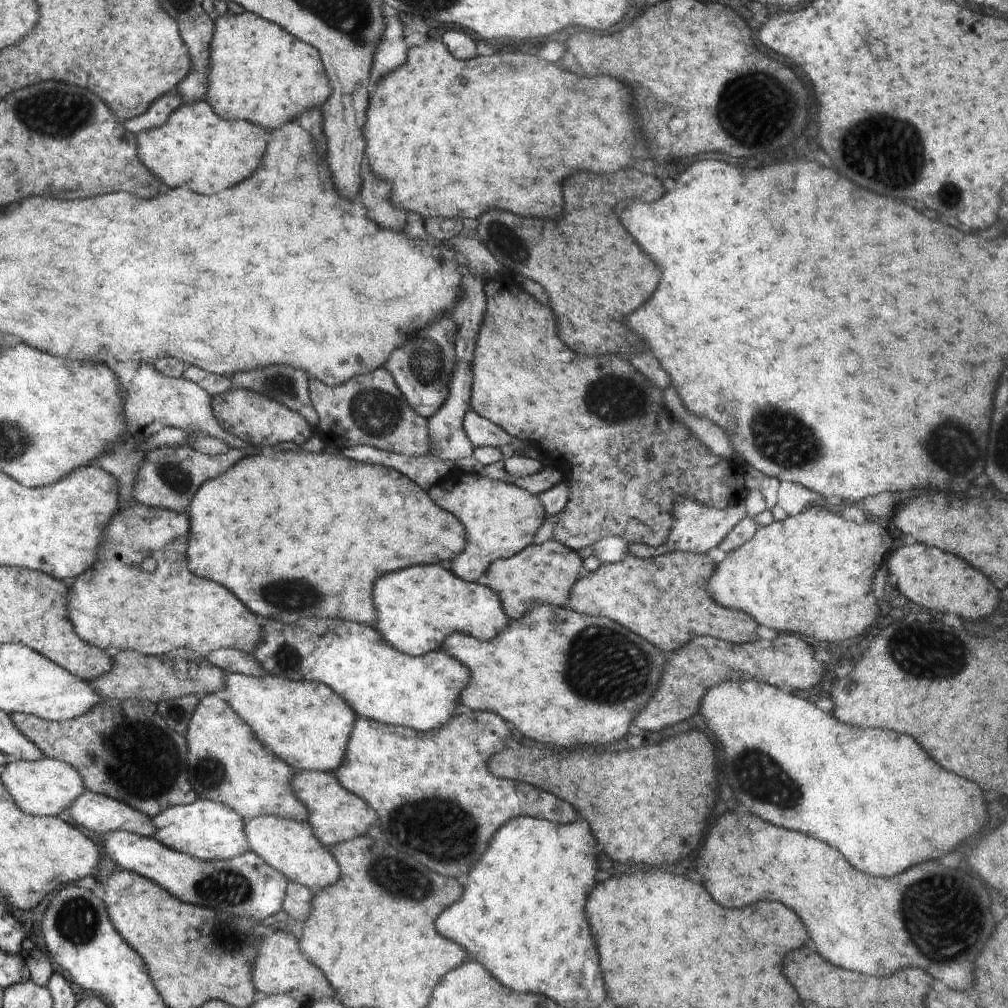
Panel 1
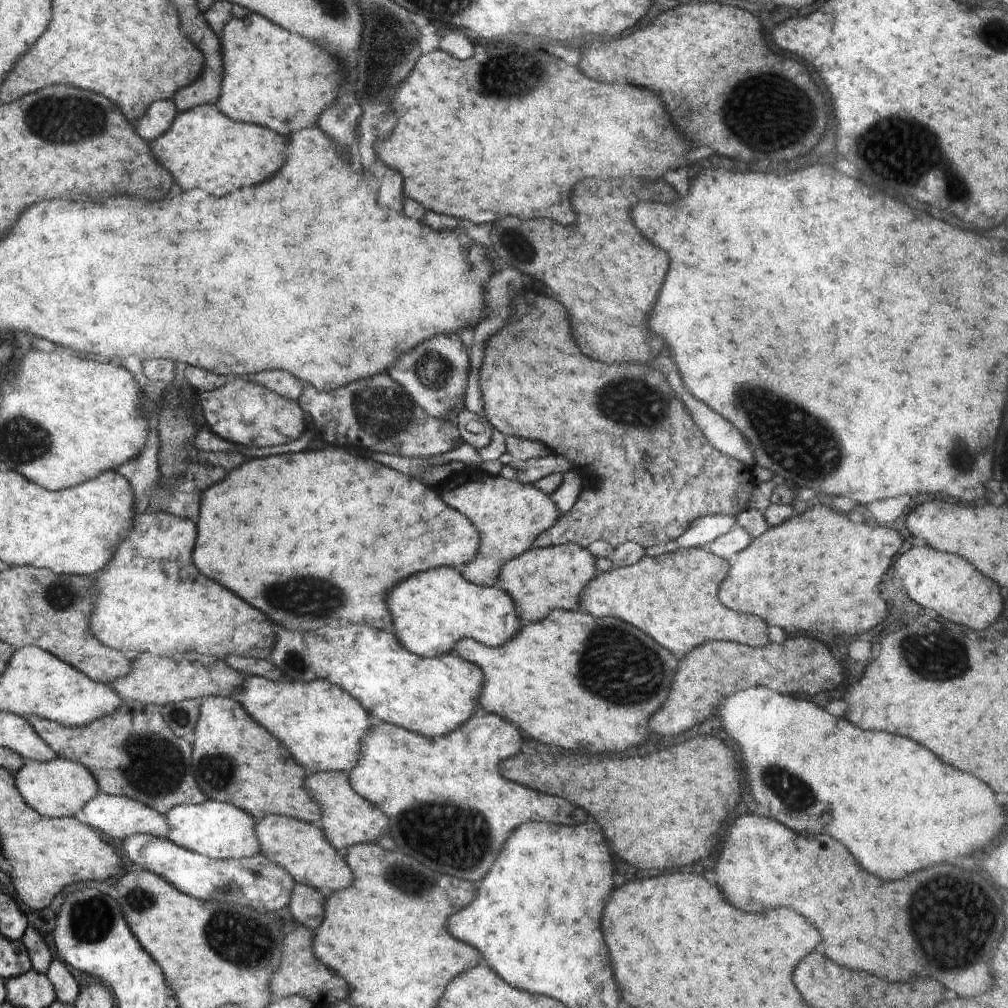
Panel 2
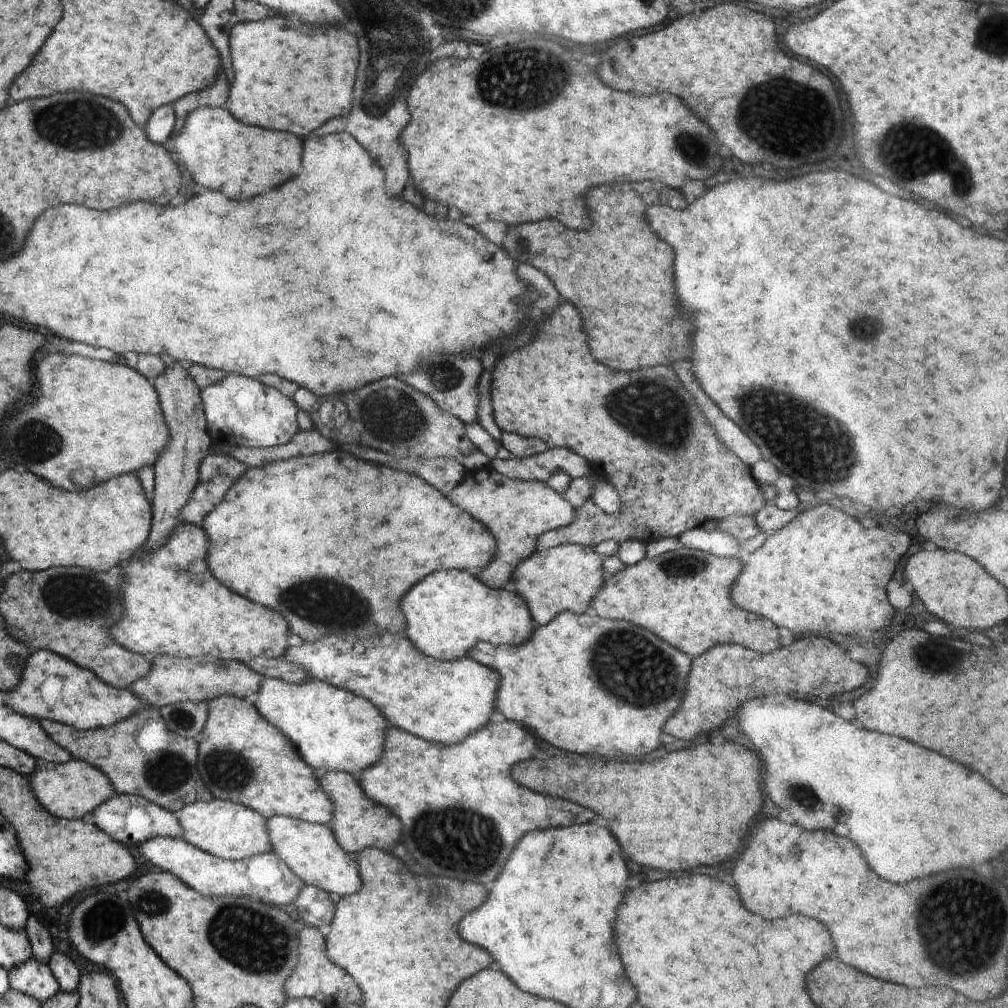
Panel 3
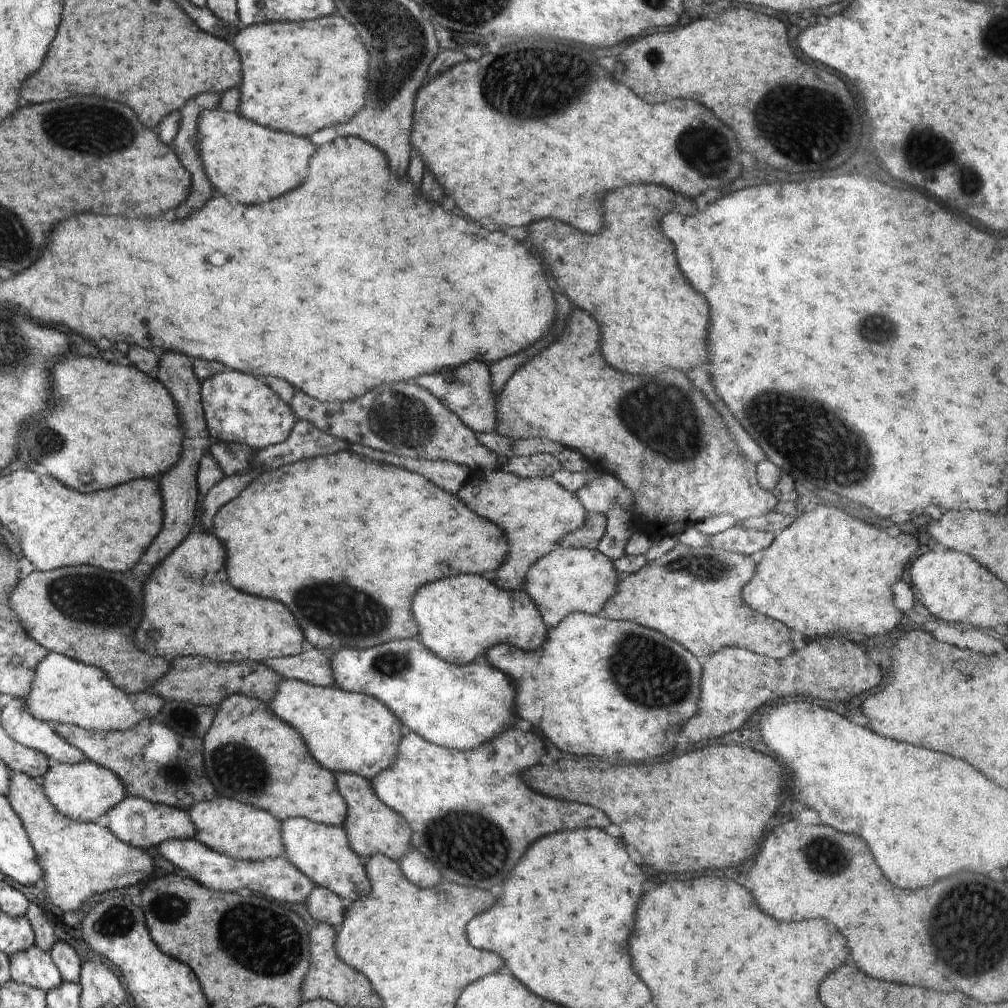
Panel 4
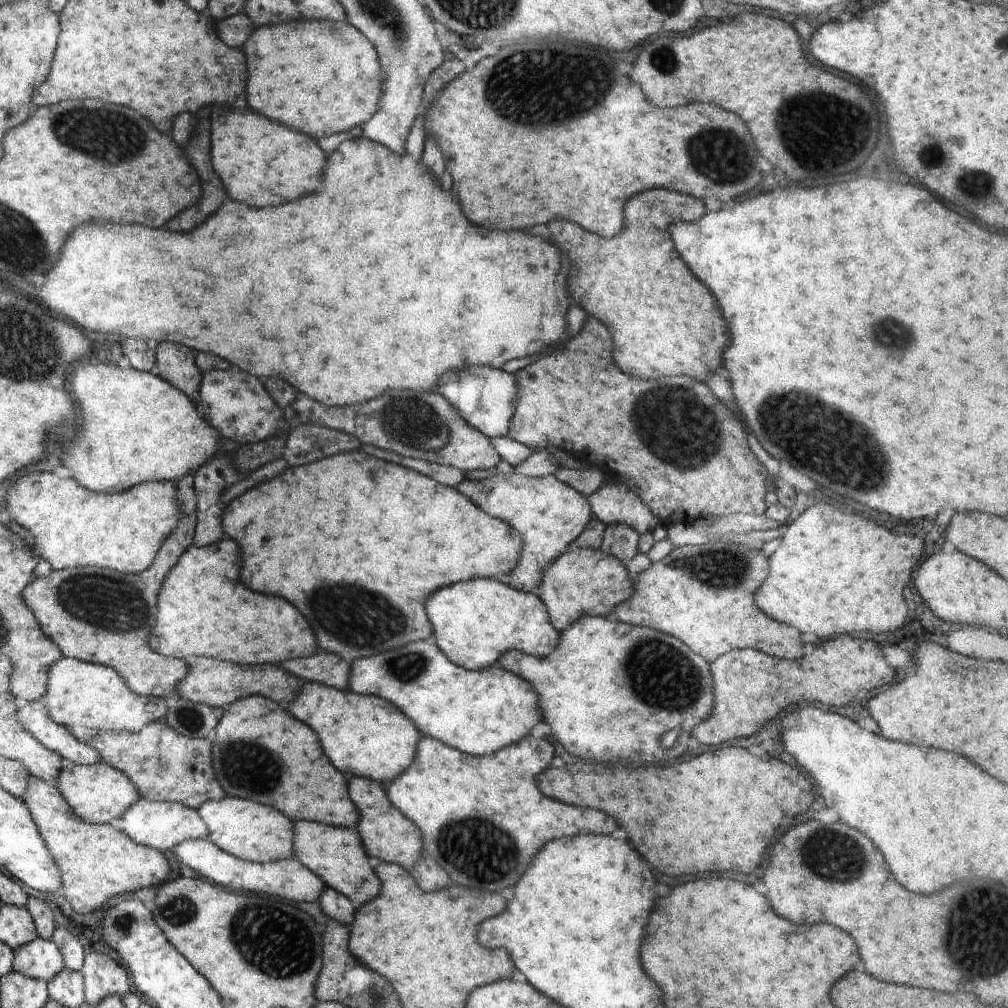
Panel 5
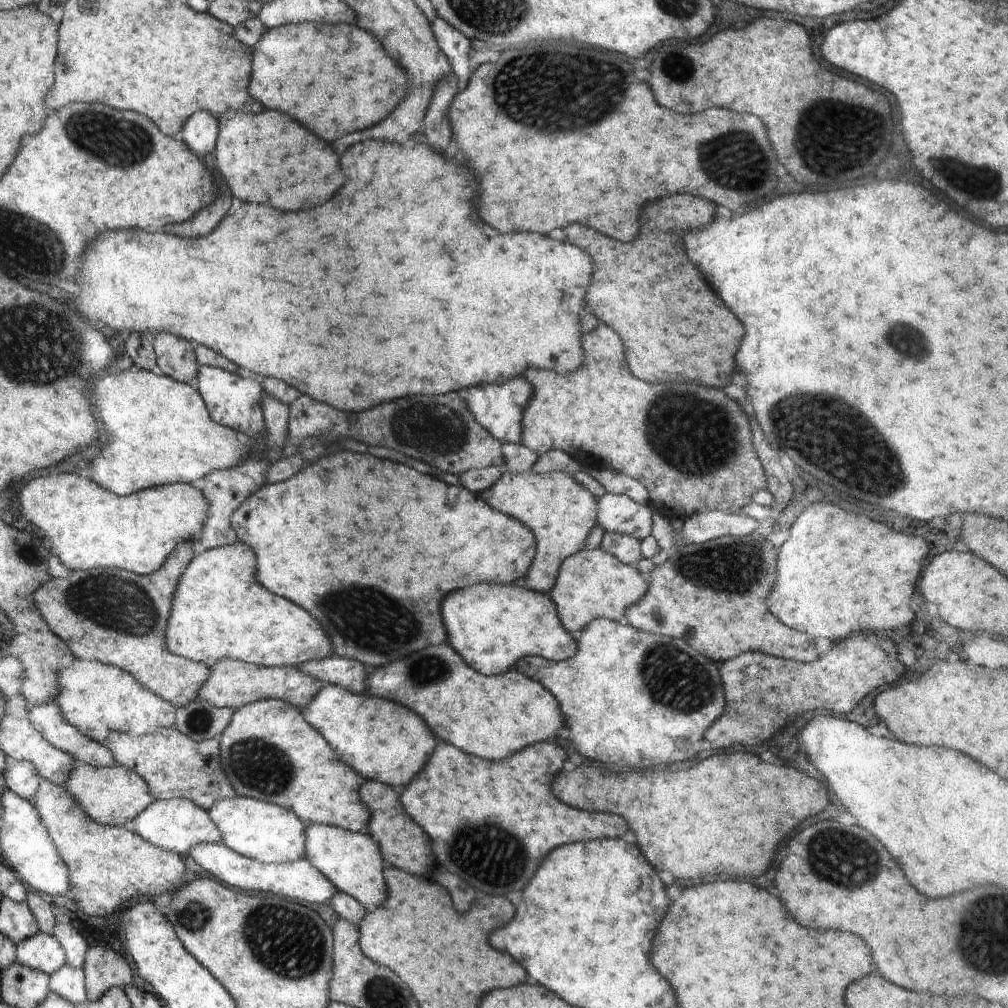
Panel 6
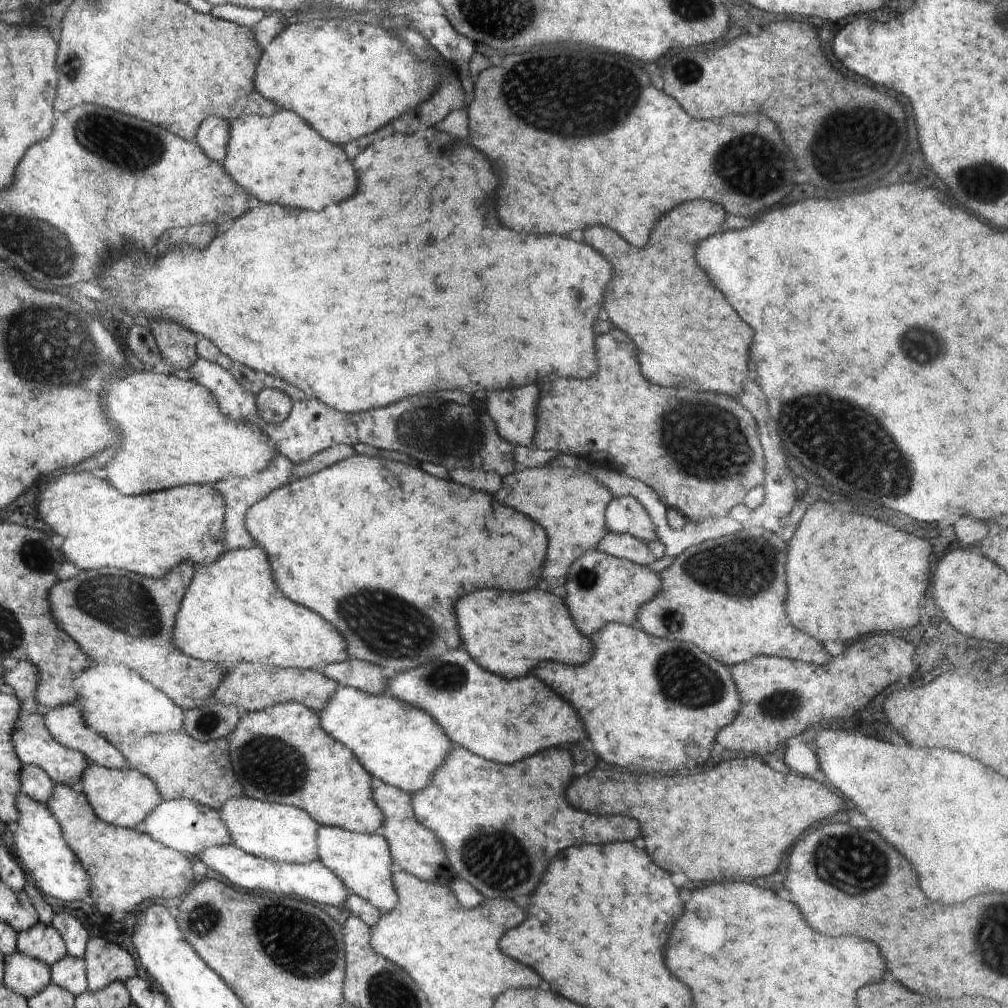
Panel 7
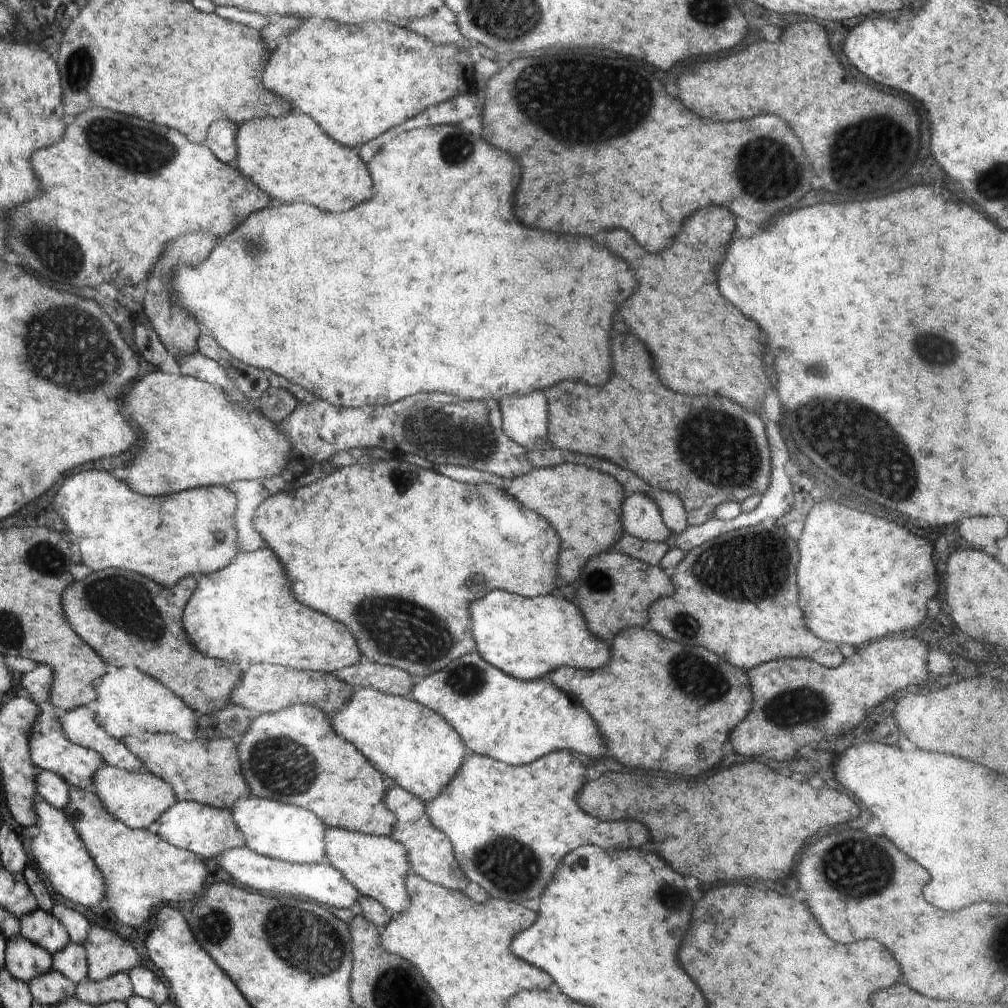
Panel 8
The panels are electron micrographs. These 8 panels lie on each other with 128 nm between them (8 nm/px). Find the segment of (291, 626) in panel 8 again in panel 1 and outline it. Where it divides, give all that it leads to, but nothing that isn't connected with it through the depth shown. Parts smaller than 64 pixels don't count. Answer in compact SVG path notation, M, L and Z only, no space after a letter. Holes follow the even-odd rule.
M135 502L110 519L90 572L78 575L74 586L69 582L69 617L82 640L107 652L129 650L145 655L168 654L182 646L190 646L203 656L229 648L254 652L263 631L257 615L220 584L198 576L192 576L190 584L190 571L186 568L191 525L188 516L189 513ZM170 542L178 542L178 546L166 548ZM146 552L158 552L156 566L150 561L156 570L142 568ZM170 562L174 564L174 574L156 574L162 568L166 570Z

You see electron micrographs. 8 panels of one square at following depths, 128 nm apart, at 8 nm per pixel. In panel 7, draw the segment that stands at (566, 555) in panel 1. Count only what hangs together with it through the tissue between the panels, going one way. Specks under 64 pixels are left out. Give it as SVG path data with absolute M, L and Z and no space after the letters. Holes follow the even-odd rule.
M596 549L586 551L577 558L569 568L566 581L566 598L563 599L569 608L571 619L578 630L588 638L592 638L599 630L608 623L620 623L626 626L637 626L639 611L648 601L651 601L661 589L662 583L659 573L650 570L650 567L621 559Z

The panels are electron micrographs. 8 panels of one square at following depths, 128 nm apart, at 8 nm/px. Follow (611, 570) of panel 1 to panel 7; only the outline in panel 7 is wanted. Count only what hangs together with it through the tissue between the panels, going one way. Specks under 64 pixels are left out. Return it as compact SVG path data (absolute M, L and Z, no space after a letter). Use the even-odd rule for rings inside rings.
M751 527L689 546L660 578L661 589L639 611L637 627L649 635L696 644L729 668L760 655L817 665L832 660L824 646L794 628L784 612L786 542L770 530Z

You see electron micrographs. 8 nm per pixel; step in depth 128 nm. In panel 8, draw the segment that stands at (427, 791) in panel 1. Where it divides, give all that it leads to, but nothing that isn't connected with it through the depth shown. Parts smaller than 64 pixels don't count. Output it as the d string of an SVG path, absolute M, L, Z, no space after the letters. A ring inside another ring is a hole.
M564 750L552 751L551 753L541 756L538 760L528 764L528 766L508 766L508 764L502 764L502 762L496 762L492 758L486 758L486 756L478 756L478 754L466 754L466 760L464 760L464 766L462 770L458 772L458 776L445 788L443 791L430 802L425 804L425 811L427 818L430 822L439 830L446 834L447 838L451 840L453 844L456 858L460 863L461 869L468 877L469 882L475 882L479 884L488 894L494 898L502 898L502 900L510 900L516 902L516 904L524 904L526 900L534 900L534 898L540 898L544 888L550 884L552 876L554 876L554 870L556 866L560 864L560 860L574 848L582 845L596 845L597 847L608 849L637 849L651 840L651 834L645 824L640 821L633 821L632 819L622 819L619 821L603 821L598 817L590 816L585 813L578 804L577 794L579 790L584 786L587 778L584 776L586 767L578 759L578 755Z

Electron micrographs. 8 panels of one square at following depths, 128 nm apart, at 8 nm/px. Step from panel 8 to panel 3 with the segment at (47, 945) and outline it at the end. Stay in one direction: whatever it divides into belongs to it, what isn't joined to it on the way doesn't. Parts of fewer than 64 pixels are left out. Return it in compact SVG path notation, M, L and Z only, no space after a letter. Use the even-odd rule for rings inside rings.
M34 958L8 971L12 989L37 997L42 1003L61 990L50 967Z

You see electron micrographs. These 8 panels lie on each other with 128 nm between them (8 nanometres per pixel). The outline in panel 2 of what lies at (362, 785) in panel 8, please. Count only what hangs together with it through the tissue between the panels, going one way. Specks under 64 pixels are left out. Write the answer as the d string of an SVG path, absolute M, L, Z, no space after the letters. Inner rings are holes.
M218 695L201 699L191 742L194 778L208 799L233 804L258 821L268 815L284 815L321 826L321 808L305 787L304 768L294 764L286 748L240 701Z

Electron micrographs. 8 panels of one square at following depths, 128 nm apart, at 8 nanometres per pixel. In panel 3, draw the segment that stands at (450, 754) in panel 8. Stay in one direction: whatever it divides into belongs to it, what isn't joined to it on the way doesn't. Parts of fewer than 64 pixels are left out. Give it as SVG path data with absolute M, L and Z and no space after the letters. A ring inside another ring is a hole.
M269 677L263 678L259 694L252 702L259 714L296 746L304 762L317 773L342 771L358 778L383 755L386 718L370 700L346 689L314 678L294 684Z

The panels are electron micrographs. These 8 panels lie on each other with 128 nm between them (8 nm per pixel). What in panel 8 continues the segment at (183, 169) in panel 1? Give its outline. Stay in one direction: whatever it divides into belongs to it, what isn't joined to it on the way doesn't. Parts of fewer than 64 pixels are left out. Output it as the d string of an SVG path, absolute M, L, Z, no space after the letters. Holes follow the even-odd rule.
M288 114L286 118L250 120L238 130L238 166L262 192L282 202L304 202L320 210L346 212L372 194L366 164L352 148L330 140L310 116Z

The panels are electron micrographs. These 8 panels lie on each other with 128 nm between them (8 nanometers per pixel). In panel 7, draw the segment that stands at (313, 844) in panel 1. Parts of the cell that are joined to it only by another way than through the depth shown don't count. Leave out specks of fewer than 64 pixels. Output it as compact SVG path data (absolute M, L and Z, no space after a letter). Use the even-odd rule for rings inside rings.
M320 825L317 832L319 860L335 872L350 892L370 902L382 915L394 911L399 896L393 883L395 865L389 844L380 834L355 833L340 827Z

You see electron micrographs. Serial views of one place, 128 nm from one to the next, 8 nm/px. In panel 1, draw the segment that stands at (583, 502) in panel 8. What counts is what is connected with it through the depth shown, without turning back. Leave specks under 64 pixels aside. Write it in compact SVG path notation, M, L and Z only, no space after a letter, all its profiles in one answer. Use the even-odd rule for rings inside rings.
M460 473L454 480L440 480L427 493L446 512L451 512L467 532L467 543L457 557L444 566L462 580L473 583L483 580L487 568L498 559L507 559L528 545L545 519L540 499L524 487L503 480L492 480L474 473Z

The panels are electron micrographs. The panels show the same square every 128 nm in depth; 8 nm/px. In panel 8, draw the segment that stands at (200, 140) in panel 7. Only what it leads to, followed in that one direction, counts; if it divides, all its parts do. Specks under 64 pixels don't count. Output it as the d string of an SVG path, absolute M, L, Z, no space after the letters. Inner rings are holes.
M220 120L216 124L210 126L210 132L208 132L208 140L206 140L206 146L222 160L222 162L234 162L238 156L238 146L236 146L236 132L238 132L238 126L230 120Z

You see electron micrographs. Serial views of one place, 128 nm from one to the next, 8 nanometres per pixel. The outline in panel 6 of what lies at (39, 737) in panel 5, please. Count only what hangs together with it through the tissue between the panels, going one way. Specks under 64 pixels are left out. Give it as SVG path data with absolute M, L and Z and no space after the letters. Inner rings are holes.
M58 703L33 707L29 719L46 740L69 752L77 761L95 767L111 767L117 764L110 749L85 736L78 728L68 723L63 708Z

